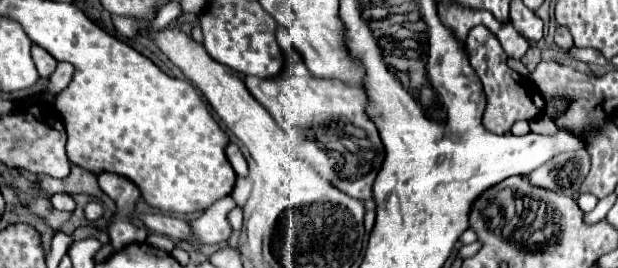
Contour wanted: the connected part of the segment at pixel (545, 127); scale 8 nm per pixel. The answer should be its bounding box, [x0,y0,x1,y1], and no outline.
[530,116,556,134]

